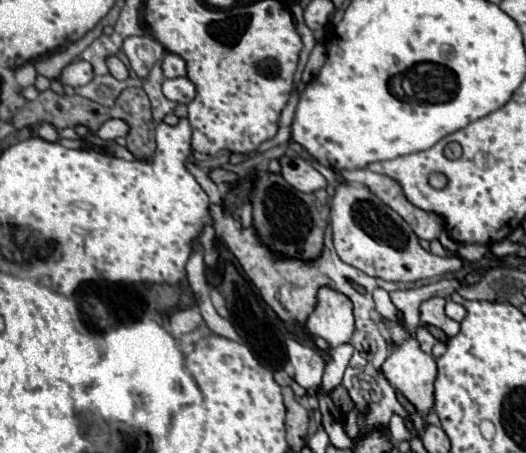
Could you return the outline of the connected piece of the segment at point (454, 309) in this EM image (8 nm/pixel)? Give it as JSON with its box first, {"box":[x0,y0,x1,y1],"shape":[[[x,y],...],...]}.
{"box":[445,300,467,322],"shape":[[[447,300],[447,306],[445,306],[445,314],[457,322],[461,322],[465,316],[467,316],[467,308],[463,304],[457,304],[453,300]]]}

